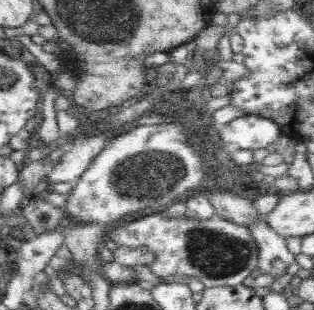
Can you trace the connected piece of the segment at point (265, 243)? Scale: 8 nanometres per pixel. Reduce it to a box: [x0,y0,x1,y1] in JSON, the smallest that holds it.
[249,215,296,278]

